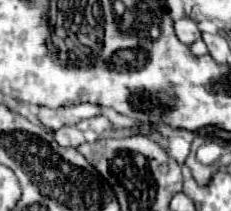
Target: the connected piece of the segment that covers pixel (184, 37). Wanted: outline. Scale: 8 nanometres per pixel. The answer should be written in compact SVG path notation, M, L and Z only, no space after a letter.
M184 18L184 20L178 20L176 24L174 24L174 28L176 28L176 36L180 38L180 42L184 42L184 44L194 44L198 38L200 38L200 30L198 30L198 24L194 22L194 20L190 20L190 18Z

